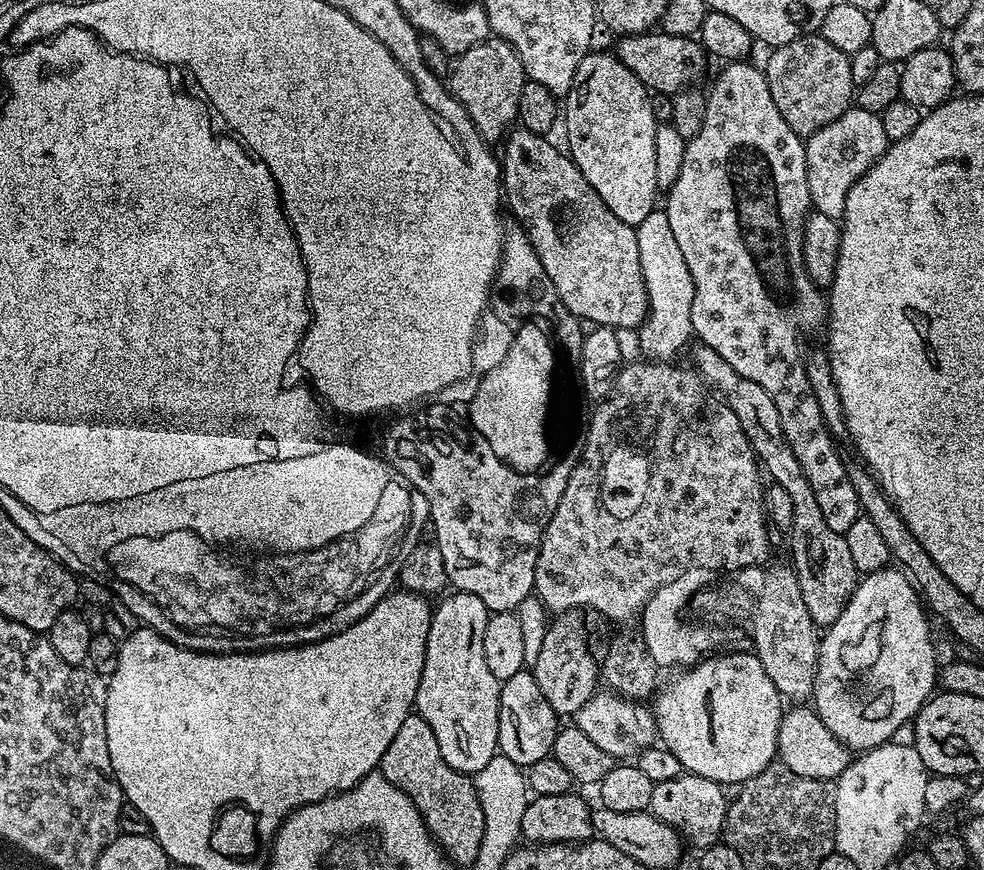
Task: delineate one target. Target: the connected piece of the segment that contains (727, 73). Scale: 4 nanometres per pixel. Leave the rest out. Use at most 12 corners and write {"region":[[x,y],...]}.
{"region":[[728,62],[667,189],[692,331],[758,382],[845,533],[862,516],[806,378],[804,140]]}

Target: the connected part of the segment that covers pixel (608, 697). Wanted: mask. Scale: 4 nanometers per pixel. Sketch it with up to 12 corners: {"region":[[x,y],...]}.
{"region":[[597,690],[574,727],[624,762],[657,743],[651,707]]}

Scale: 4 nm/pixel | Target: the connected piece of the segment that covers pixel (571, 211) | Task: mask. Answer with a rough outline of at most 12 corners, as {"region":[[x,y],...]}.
{"region":[[516,126],[502,192],[563,308],[648,316],[633,225],[567,151]]}

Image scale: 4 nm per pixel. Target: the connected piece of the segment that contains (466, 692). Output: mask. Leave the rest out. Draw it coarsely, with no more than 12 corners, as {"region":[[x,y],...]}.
{"region":[[453,591],[432,613],[414,708],[448,765],[500,747],[489,605]]}

